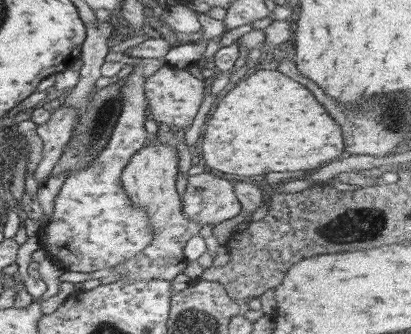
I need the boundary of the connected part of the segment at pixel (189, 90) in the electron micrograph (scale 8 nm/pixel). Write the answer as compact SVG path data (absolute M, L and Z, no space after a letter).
M164 65L144 80L143 94L148 109L150 109L152 121L157 124L165 123L167 126L176 125L179 129L187 129L202 101L204 82L192 77L186 69Z

